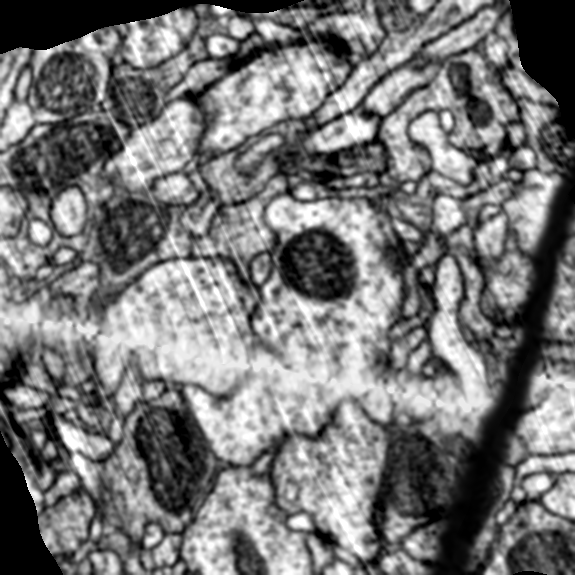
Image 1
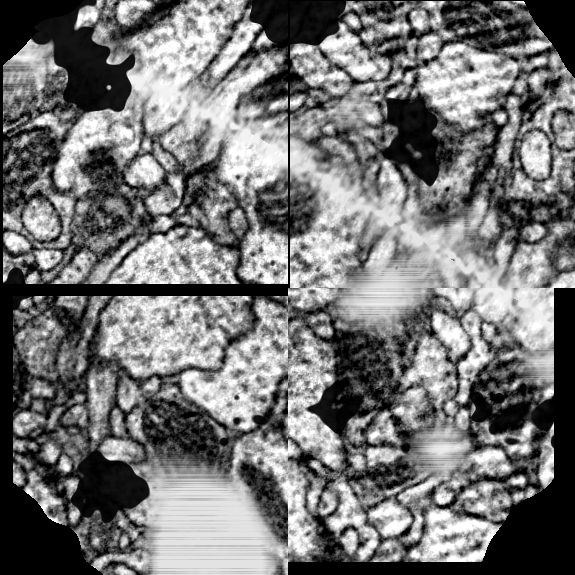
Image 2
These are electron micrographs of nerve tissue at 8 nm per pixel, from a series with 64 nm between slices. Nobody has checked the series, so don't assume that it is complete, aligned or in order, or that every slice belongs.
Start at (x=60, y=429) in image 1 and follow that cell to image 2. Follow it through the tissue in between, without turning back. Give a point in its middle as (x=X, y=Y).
(x=114, y=449)

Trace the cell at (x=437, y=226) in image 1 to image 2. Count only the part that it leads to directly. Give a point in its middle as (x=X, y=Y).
(x=369, y=112)

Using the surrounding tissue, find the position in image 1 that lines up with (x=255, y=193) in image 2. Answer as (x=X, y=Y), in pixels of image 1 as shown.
(x=284, y=244)

